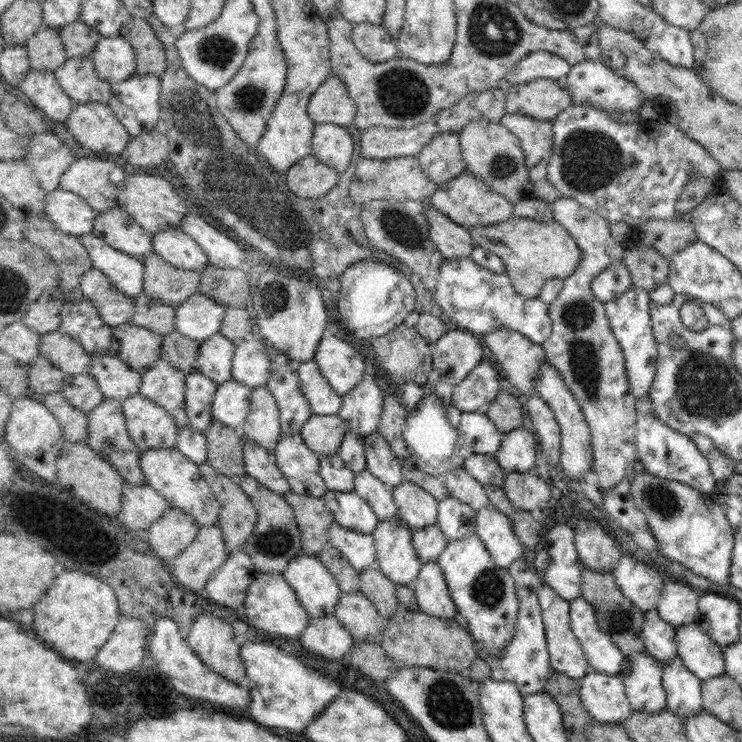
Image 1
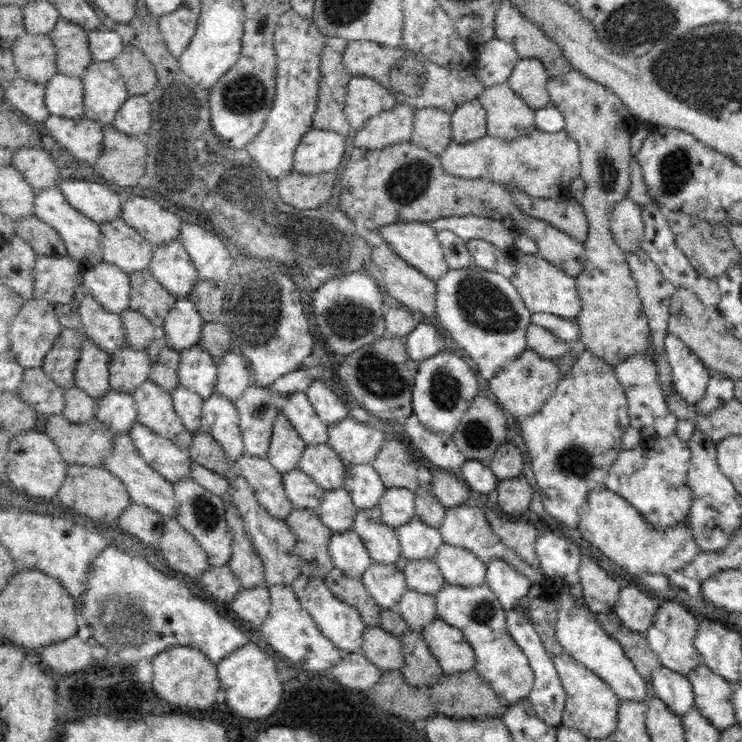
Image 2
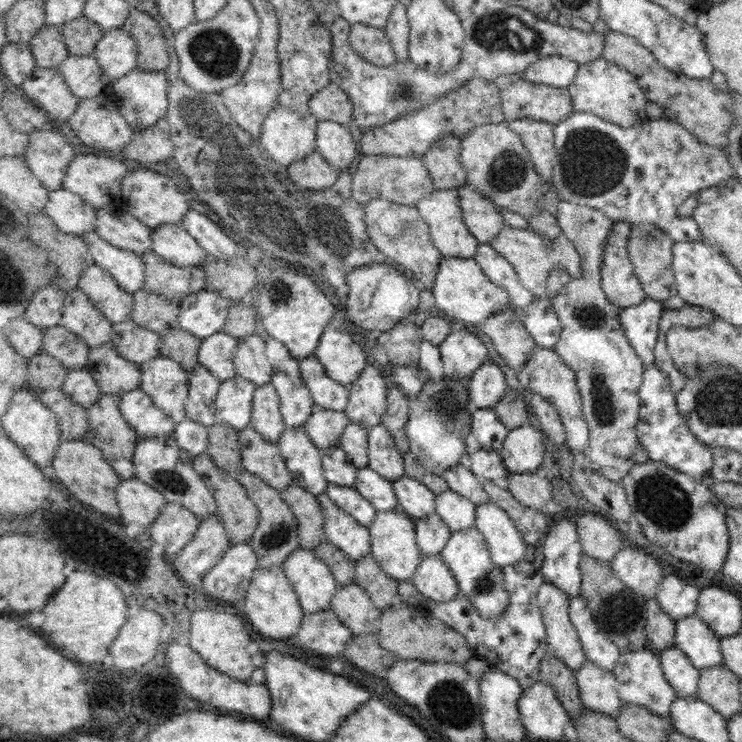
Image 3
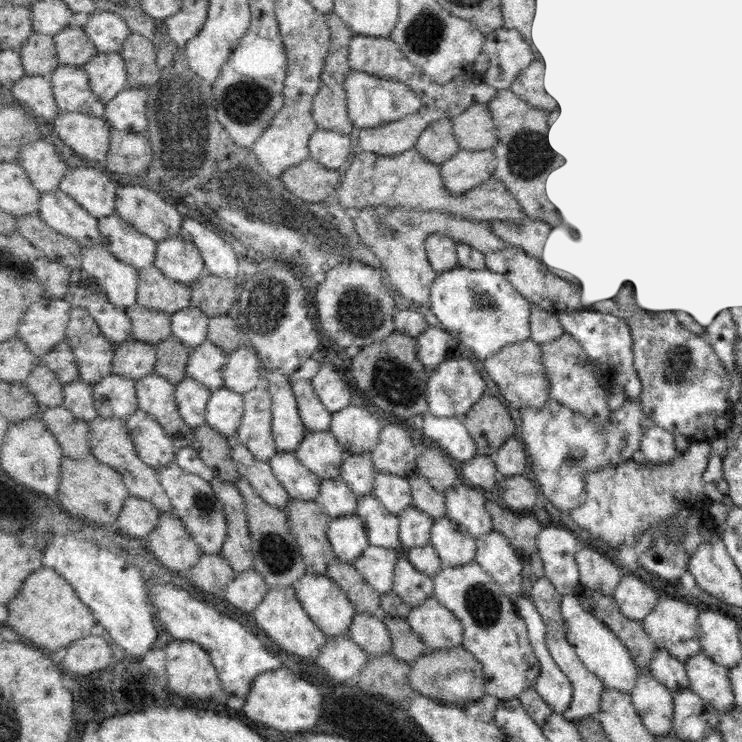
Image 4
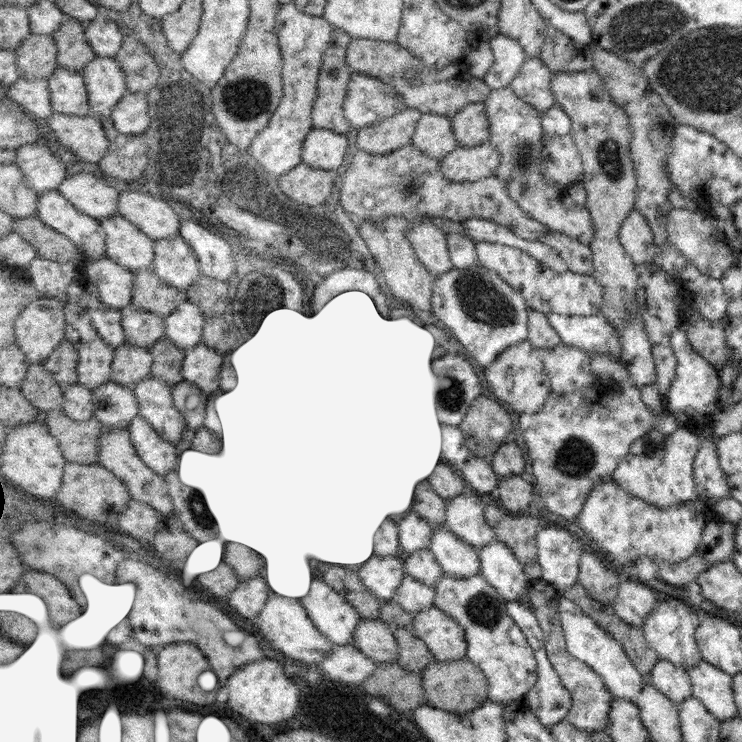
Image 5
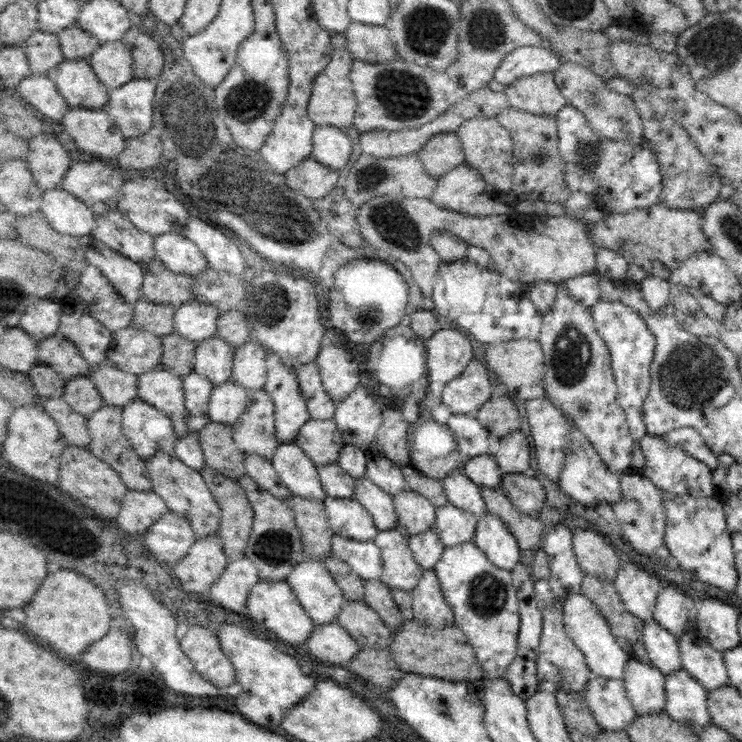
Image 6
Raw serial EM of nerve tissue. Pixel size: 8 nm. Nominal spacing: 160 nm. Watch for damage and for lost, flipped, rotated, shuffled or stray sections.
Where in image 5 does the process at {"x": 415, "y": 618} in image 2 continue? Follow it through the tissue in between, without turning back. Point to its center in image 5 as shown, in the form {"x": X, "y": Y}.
{"x": 414, "y": 596}

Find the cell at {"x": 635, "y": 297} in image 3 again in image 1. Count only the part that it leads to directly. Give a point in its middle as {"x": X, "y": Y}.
{"x": 608, "y": 286}

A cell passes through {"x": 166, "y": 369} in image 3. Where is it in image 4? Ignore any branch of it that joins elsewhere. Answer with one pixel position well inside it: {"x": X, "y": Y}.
{"x": 157, "y": 395}

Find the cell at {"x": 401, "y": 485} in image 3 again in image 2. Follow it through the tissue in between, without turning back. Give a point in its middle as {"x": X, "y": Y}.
{"x": 420, "y": 542}

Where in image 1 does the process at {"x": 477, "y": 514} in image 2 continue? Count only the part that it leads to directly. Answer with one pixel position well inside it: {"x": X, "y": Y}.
{"x": 461, "y": 485}

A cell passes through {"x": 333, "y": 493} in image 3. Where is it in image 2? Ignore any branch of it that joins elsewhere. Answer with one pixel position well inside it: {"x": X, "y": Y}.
{"x": 348, "y": 550}

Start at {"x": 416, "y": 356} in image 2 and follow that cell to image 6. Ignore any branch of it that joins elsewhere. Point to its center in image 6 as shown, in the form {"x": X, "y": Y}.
{"x": 450, "y": 352}

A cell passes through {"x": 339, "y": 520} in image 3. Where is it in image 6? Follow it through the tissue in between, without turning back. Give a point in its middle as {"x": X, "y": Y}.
{"x": 365, "y": 558}

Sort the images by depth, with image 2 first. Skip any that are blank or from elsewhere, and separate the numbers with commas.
2, 5, 4, 6, 1, 3

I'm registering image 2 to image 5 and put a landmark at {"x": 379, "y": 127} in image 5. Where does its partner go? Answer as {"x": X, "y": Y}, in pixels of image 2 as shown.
{"x": 379, "y": 127}

